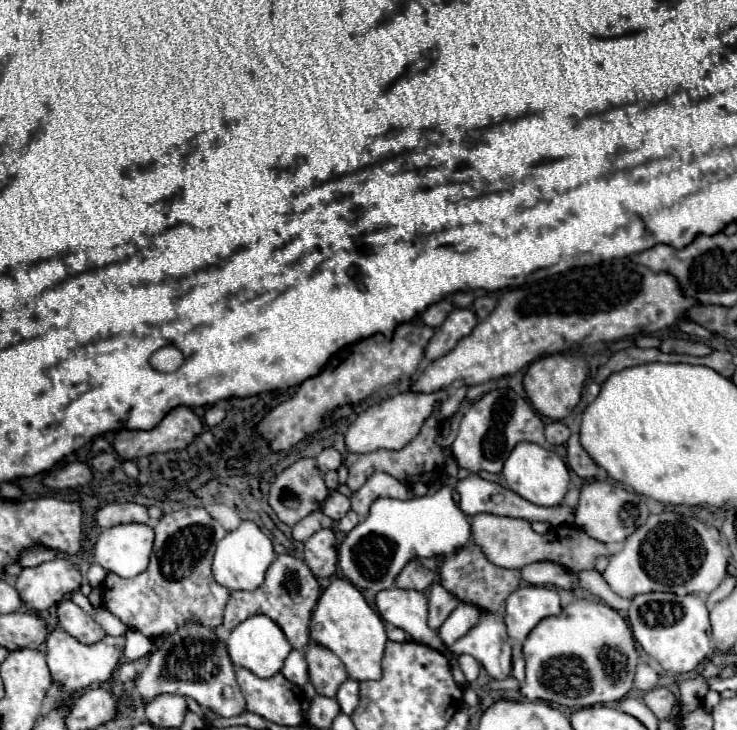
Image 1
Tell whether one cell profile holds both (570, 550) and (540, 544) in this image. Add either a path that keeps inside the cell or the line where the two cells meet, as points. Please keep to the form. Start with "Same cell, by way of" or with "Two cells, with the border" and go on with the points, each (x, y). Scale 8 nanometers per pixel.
Same cell, by way of (555, 547)

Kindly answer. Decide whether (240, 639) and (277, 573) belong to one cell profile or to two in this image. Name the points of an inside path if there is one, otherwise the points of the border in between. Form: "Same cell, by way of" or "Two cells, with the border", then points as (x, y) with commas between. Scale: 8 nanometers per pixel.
Two cells, with the border (231, 632), (239, 623), (249, 619), (249, 617), (267, 615), (267, 617), (270, 617), (279, 625), (280, 630), (285, 634), (291, 647)

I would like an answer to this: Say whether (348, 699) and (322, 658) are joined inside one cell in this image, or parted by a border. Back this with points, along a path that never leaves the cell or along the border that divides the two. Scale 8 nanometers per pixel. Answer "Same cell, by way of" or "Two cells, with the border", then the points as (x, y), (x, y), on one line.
Two cells, with the border (336, 698), (339, 687), (341, 687), (341, 685), (345, 683), (345, 681), (347, 681), (348, 678)

